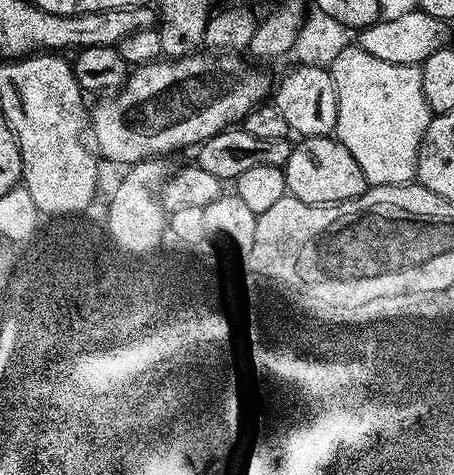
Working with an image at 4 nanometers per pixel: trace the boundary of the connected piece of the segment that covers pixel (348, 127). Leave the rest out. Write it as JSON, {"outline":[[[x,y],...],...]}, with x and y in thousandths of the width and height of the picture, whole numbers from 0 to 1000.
{"outline":[[[797,99],[751,105],[725,137],[744,206],[744,244],[733,282],[784,331],[808,387],[881,389],[921,366],[921,318],[952,236],[934,204],[927,139],[863,137],[837,128]]]}

